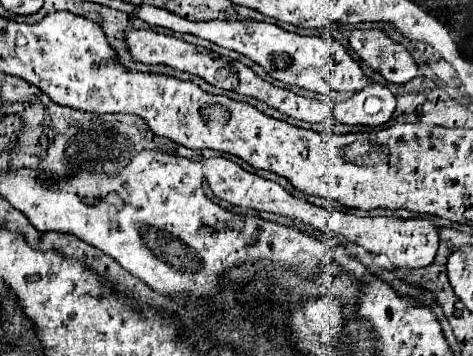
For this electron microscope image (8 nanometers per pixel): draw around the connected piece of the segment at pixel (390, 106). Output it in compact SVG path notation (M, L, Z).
M370 84L350 100L340 102L340 122L350 126L384 126L394 112L394 94L380 84Z

